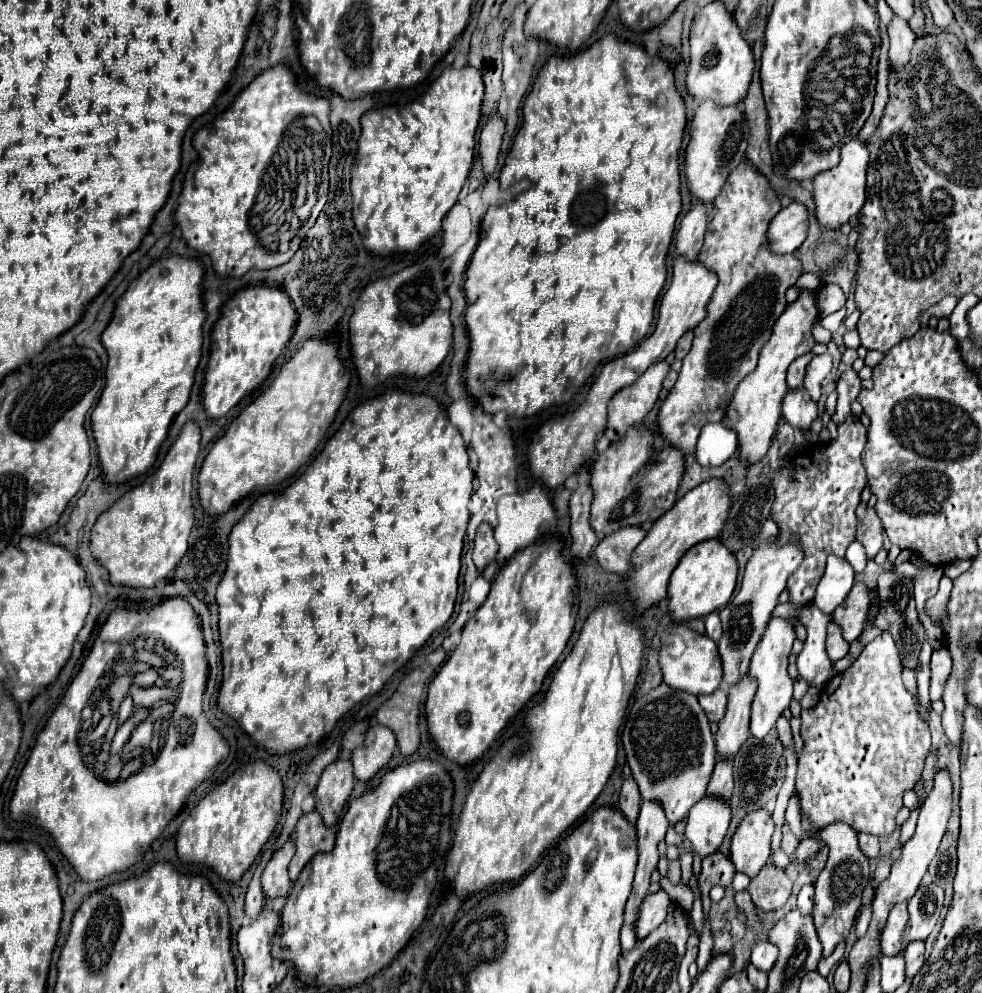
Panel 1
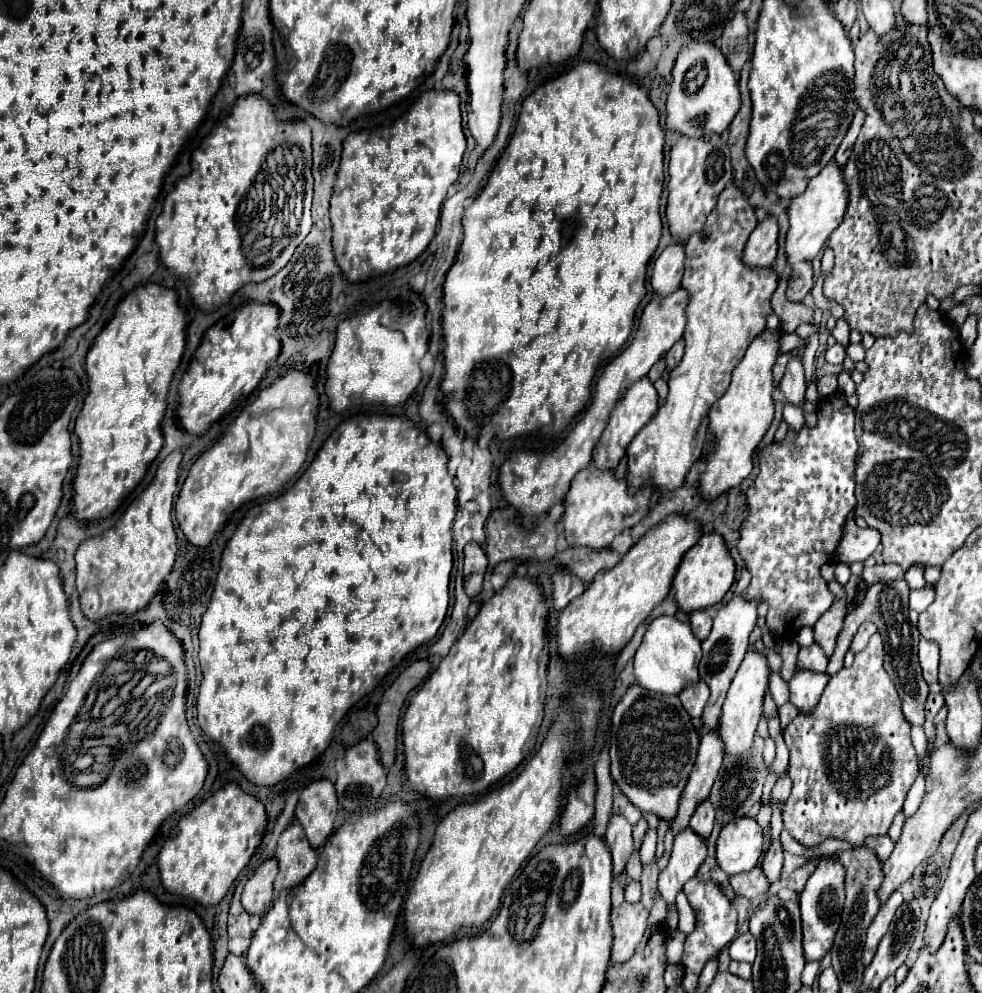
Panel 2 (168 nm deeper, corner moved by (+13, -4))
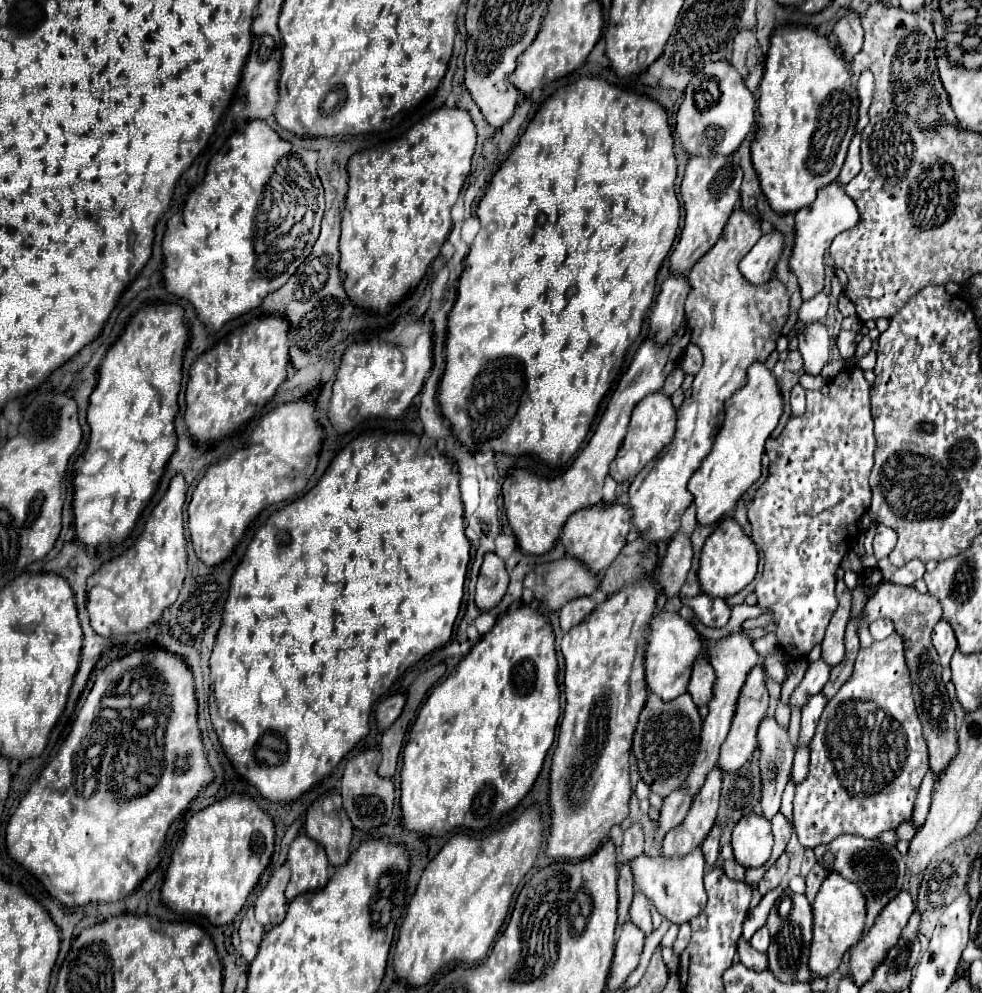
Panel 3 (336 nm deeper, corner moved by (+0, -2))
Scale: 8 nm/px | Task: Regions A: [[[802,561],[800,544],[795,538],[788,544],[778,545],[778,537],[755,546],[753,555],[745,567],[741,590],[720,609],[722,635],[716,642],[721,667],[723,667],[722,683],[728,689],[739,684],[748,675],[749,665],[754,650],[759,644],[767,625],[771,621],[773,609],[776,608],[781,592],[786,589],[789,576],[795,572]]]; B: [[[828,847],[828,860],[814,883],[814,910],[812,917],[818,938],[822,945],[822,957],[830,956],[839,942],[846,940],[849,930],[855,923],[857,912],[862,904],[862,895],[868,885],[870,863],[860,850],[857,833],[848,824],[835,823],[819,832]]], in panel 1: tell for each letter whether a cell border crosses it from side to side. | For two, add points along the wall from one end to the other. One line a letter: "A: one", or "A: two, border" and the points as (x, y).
A: one
B: one

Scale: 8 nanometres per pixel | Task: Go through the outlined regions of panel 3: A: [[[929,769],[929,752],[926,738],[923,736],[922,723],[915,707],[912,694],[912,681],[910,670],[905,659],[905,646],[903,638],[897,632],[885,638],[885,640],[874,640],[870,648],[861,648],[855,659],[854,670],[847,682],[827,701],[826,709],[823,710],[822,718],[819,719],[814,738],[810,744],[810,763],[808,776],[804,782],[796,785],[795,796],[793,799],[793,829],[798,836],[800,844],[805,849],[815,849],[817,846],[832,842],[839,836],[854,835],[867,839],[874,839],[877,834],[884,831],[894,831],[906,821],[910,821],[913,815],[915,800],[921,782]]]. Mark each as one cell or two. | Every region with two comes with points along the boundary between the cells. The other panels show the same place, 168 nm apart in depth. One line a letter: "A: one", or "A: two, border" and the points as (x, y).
A: one

